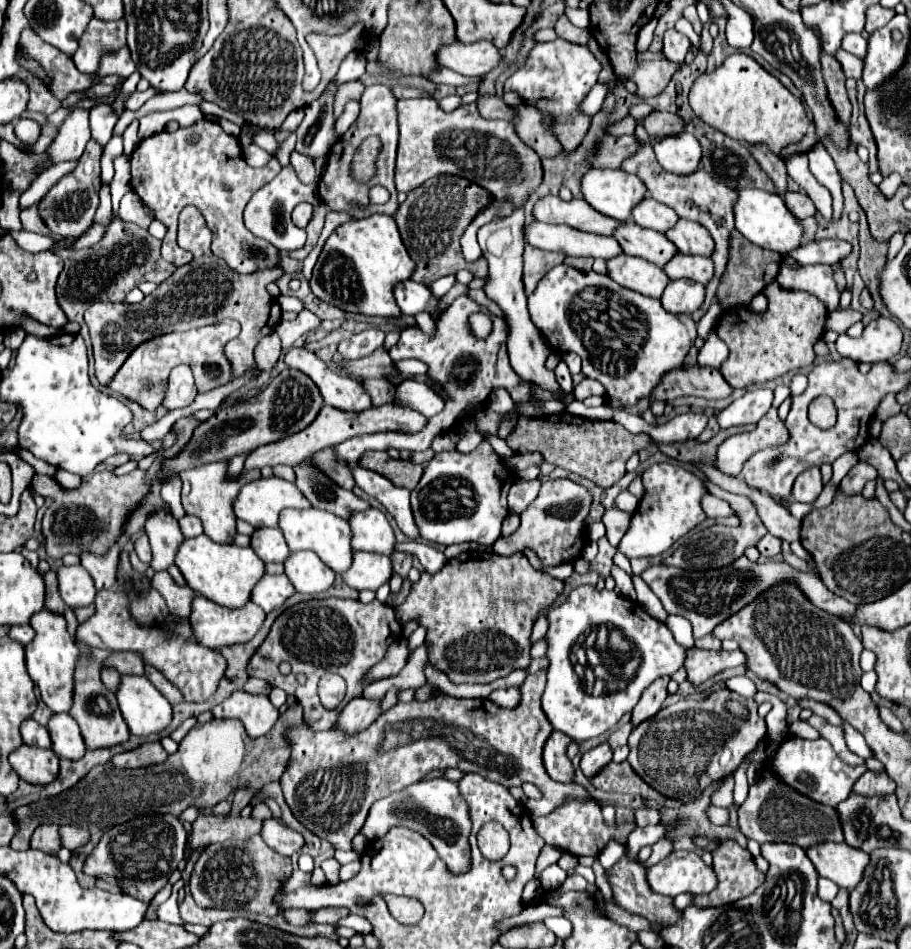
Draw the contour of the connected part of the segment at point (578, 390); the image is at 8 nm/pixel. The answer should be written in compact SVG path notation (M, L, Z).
M582 379L576 387L574 387L574 395L578 401L584 401L590 395L604 395L604 387L602 383L594 381L594 379Z

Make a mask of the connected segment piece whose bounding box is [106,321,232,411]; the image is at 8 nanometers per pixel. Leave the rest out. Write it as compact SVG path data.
M222 321L216 325L200 327L200 329L158 335L154 339L148 339L146 343L140 343L106 387L114 393L124 395L130 401L136 401L148 411L156 411L162 405L162 399L166 395L168 375L180 363L188 365L194 371L198 393L206 393L210 389L216 389L228 383L232 379L232 365L226 359L226 355L222 355L222 351L224 351Z

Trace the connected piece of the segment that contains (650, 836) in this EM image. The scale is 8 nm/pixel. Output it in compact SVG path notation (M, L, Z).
M650 825L650 827L636 827L630 837L628 837L628 853L632 857L636 857L638 849L642 845L654 845L656 841L660 841L664 837L664 827L662 825Z

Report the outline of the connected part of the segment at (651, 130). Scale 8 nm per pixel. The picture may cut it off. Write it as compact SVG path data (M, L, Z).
M654 111L646 119L642 119L642 125L652 139L666 137L666 135L678 135L686 131L686 123L682 117L674 113L660 113L660 111Z

